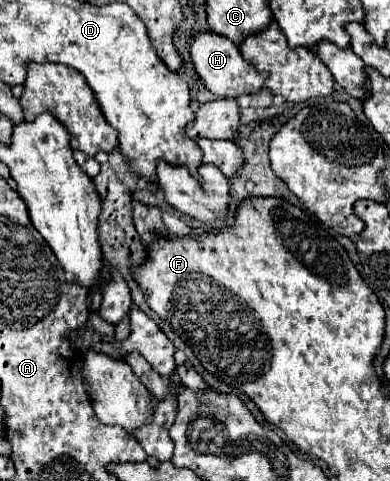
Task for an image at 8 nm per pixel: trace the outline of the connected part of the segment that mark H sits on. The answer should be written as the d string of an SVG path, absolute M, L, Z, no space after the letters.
M201 32L189 46L191 60L205 88L219 98L239 98L243 94L257 94L265 84L265 74L257 72L247 60L243 60L239 48L215 32Z

